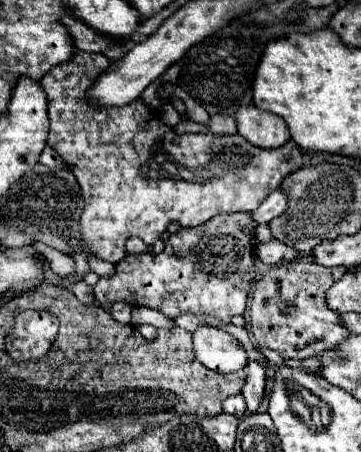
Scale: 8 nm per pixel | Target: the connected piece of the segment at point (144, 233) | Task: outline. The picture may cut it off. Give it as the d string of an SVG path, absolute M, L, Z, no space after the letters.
M75 50L71 60L57 64L43 80L41 88L47 92L49 100L49 138L47 144L63 158L67 168L75 174L85 208L79 218L81 226L81 246L71 252L75 260L75 274L61 276L61 284L77 284L89 272L89 256L97 256L99 260L117 262L123 260L125 240L129 236L139 236L149 246L153 246L161 234L167 230L171 222L179 226L199 226L217 214L233 214L243 210L255 210L281 182L295 170L303 166L305 152L295 144L295 140L287 140L279 148L257 148L249 144L239 134L217 136L217 134L175 134L171 126L167 126L141 98L125 104L125 106L97 106L89 100L87 92L93 82L111 66L111 60L103 54Z

